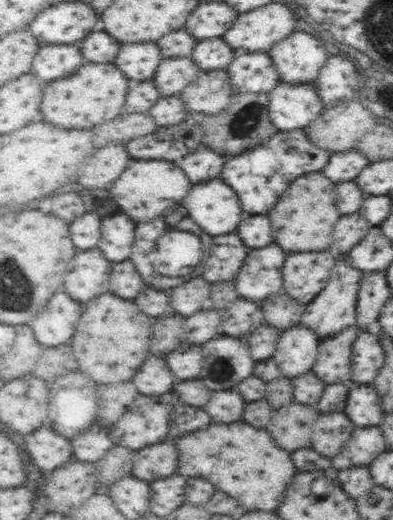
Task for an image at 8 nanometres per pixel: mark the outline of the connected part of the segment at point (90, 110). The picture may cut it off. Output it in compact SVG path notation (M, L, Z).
M88 63L74 71L70 77L62 77L46 85L44 101L40 105L44 119L64 129L88 129L120 113L126 103L128 79L112 63Z

